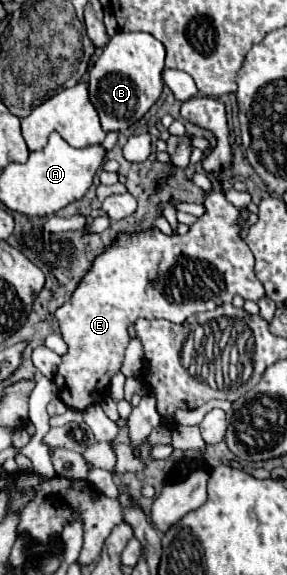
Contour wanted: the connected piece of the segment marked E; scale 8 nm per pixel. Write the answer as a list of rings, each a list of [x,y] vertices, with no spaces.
[[[221,191],[209,193],[205,199],[205,207],[207,207],[207,213],[199,217],[195,225],[191,225],[187,235],[167,237],[159,229],[147,229],[147,231],[141,231],[139,235],[125,235],[125,233],[119,235],[117,243],[93,261],[89,275],[73,293],[69,303],[57,309],[55,317],[61,323],[61,335],[69,351],[67,355],[61,357],[63,363],[59,365],[59,371],[55,375],[55,385],[59,387],[61,399],[67,407],[83,411],[93,403],[101,403],[109,395],[109,381],[119,371],[123,353],[129,343],[129,327],[139,317],[183,323],[187,317],[195,313],[213,311],[223,303],[231,303],[235,295],[241,295],[243,299],[251,299],[251,301],[259,301],[261,297],[265,297],[265,289],[253,271],[253,263],[255,263],[253,253],[241,237],[241,225],[239,225],[241,209],[231,205]]]

